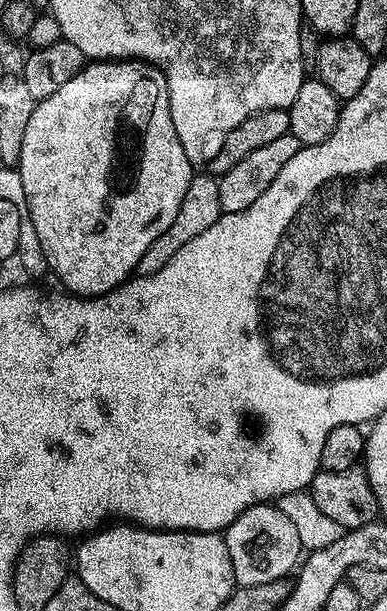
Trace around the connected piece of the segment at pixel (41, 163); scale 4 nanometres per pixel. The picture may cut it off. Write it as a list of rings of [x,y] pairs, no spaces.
[[[104,60],[87,63],[82,72],[76,74],[76,78],[71,78],[65,86],[60,86],[56,94],[35,103],[32,118],[28,118],[28,130],[24,130],[24,146],[20,150],[17,172],[20,181],[23,182],[28,213],[31,214],[37,237],[40,238],[49,271],[63,284],[61,287],[67,293],[88,297],[103,296],[105,292],[111,292],[113,288],[125,284],[135,275],[145,250],[175,221],[196,168],[191,164],[188,154],[184,154],[184,146],[180,146],[180,138],[176,134],[170,109],[170,95],[166,85],[166,73],[161,72],[153,64],[144,64],[140,60]]]

